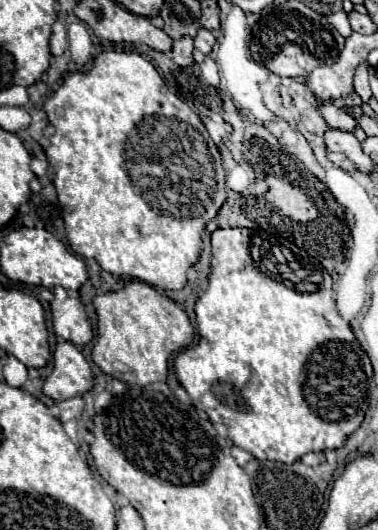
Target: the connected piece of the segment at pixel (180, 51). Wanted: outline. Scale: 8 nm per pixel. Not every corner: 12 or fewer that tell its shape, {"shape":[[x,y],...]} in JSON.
{"shape":[[193,38],[173,40],[171,58],[177,66],[193,64]]}

